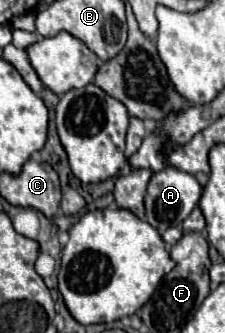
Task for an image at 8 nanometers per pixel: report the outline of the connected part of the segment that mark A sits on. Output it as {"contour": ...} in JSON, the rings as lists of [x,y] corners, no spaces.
{"contour":[[[166,165],[162,171],[154,173],[148,183],[148,193],[146,193],[146,221],[156,227],[160,233],[164,233],[168,227],[182,229],[182,221],[190,215],[190,211],[198,205],[202,195],[202,187],[196,181],[194,175],[186,171],[178,171],[176,167]]]}

